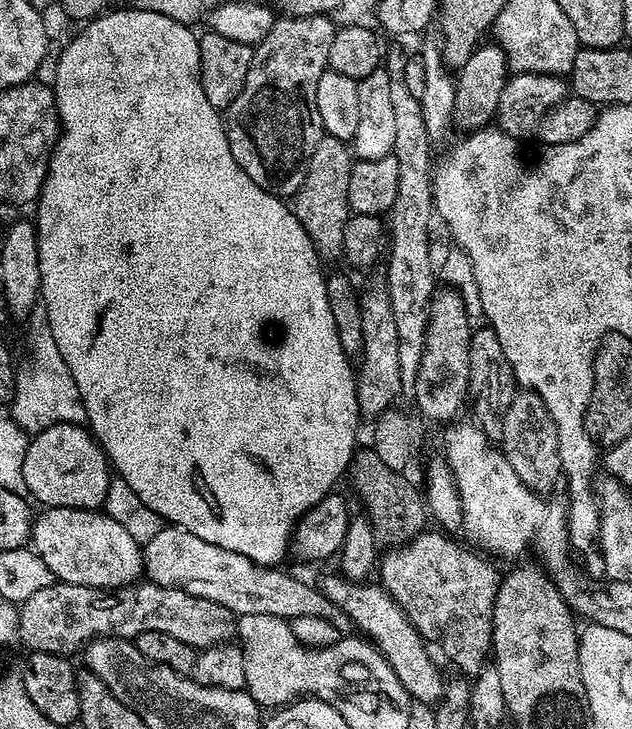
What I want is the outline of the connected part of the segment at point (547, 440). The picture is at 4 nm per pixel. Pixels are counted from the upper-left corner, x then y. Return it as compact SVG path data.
M517 391L504 415L500 440L506 462L510 462L510 470L522 478L529 490L548 494L559 480L561 483L558 430L554 426L554 418L550 418L550 410L546 410L546 402L542 402L537 392Z

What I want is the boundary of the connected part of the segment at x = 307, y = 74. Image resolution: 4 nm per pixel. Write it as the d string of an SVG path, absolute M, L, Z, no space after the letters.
M281 15L274 22L270 34L260 44L255 45L252 53L252 61L250 62L250 74L246 74L246 86L242 90L242 94L238 94L238 98L234 98L234 102L230 102L230 106L223 113L224 133L228 136L230 150L238 162L238 166L246 174L250 174L252 181L258 186L262 186L262 190L266 190L271 196L279 196L281 198L292 198L295 196L296 192L302 186L303 180L306 178L307 166L311 160L311 155L314 154L319 140L326 134L324 123L322 122L322 114L318 114L318 78L328 68L330 42L334 42L336 29L337 25L333 24L332 20L325 16Z

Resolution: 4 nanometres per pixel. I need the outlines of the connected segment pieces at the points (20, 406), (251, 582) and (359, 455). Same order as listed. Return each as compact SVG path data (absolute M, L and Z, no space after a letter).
M43 302L36 303L26 317L28 324L28 364L20 364L16 374L16 389L10 401L10 417L27 434L41 432L55 424L84 424L87 421L86 406L66 358L58 351L54 334L50 330L50 318Z
M175 526L161 527L154 538L150 538L147 544L143 545L142 555L144 557L143 575L151 583L167 588L177 588L186 594L194 594L198 598L210 598L210 602L218 602L226 606L237 617L244 614L268 614L276 615L280 619L291 621L294 618L326 618L338 629L341 634L347 633L350 628L350 621L343 607L333 604L326 599L316 586L291 576L288 572L280 571L274 566L261 566L255 564L250 558L242 554L234 554L234 550L222 550L222 546L210 546L210 542L202 542L202 538L194 538L186 530Z
M364 448L357 449L348 471L348 482L351 482L353 490L365 506L363 509L370 519L377 543L384 548L408 543L420 535L427 525L425 522L428 522L423 493L403 476L403 473L393 470L384 462L379 451Z

